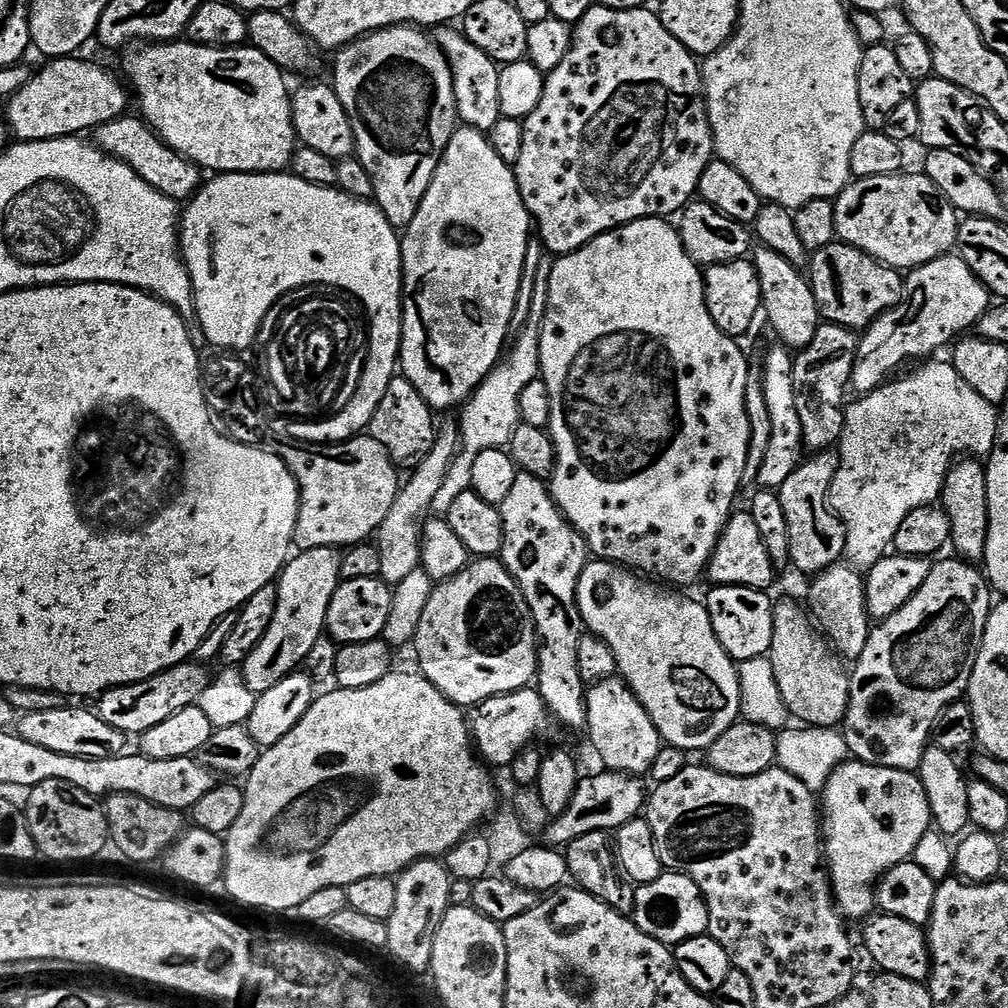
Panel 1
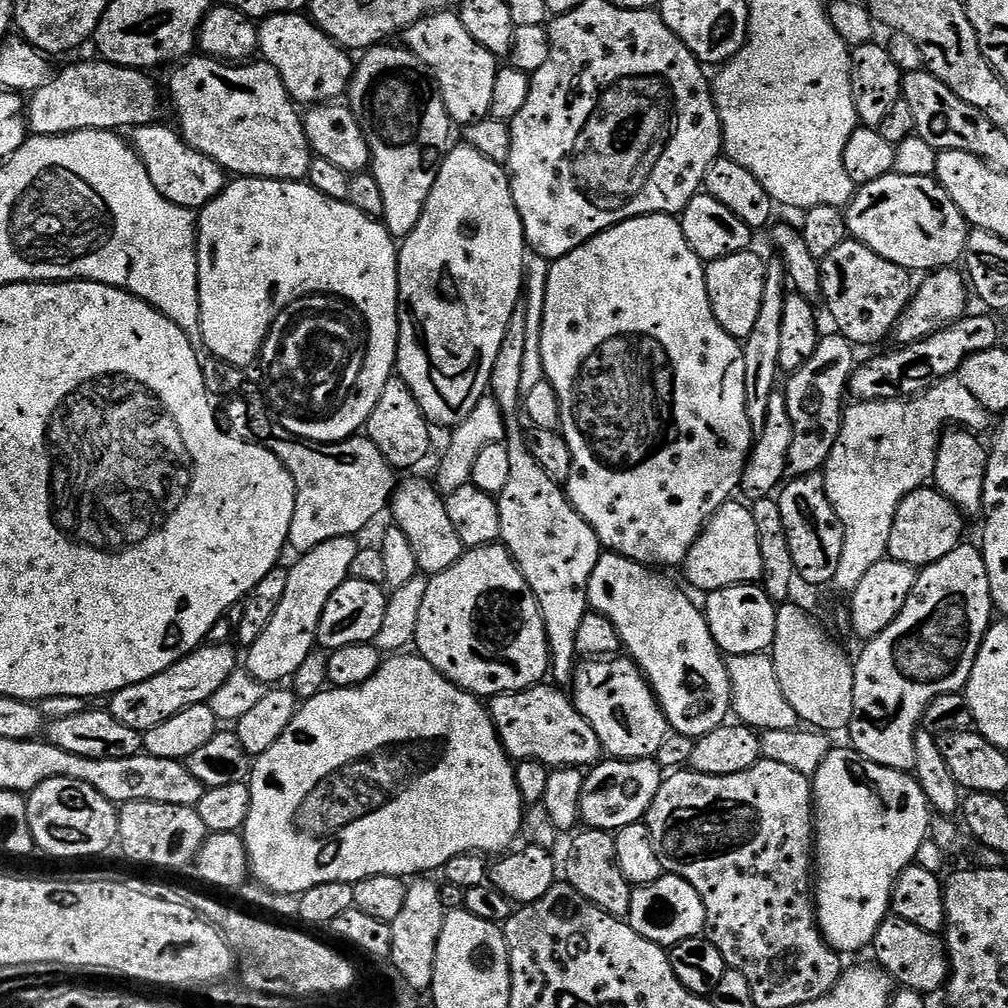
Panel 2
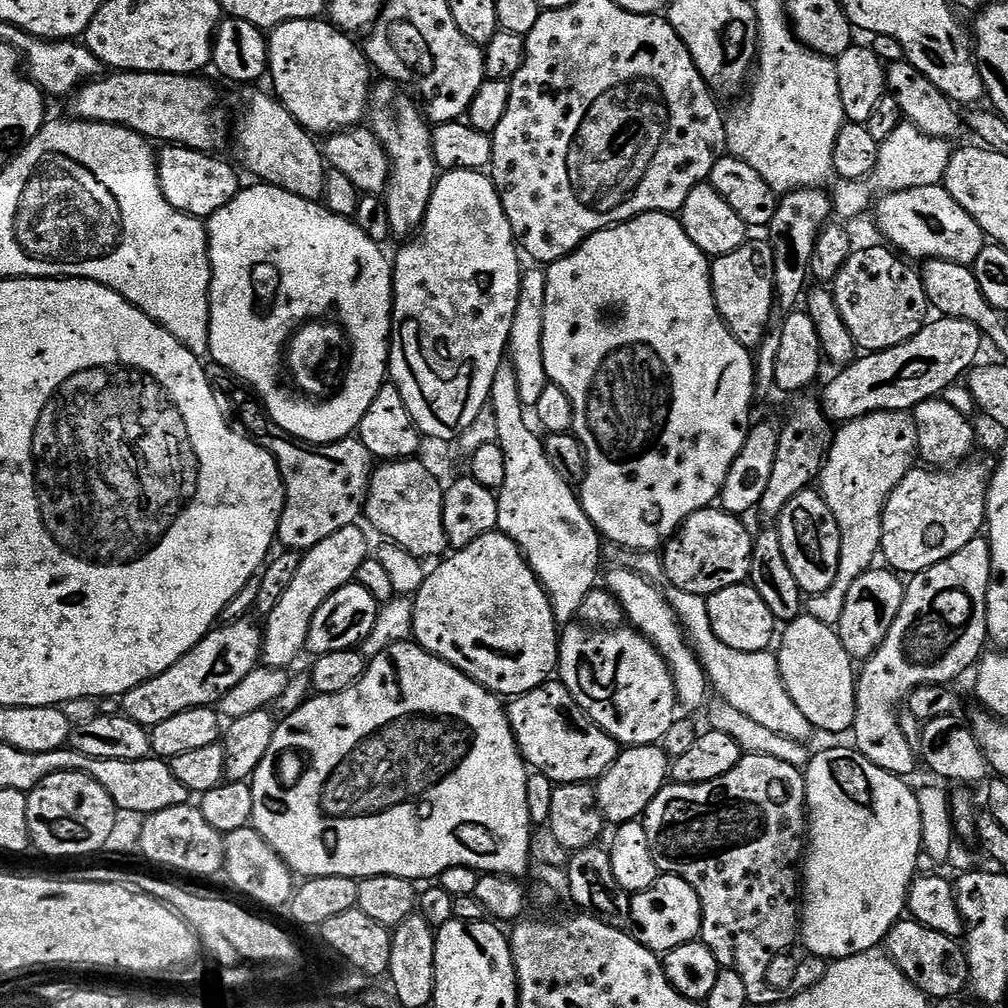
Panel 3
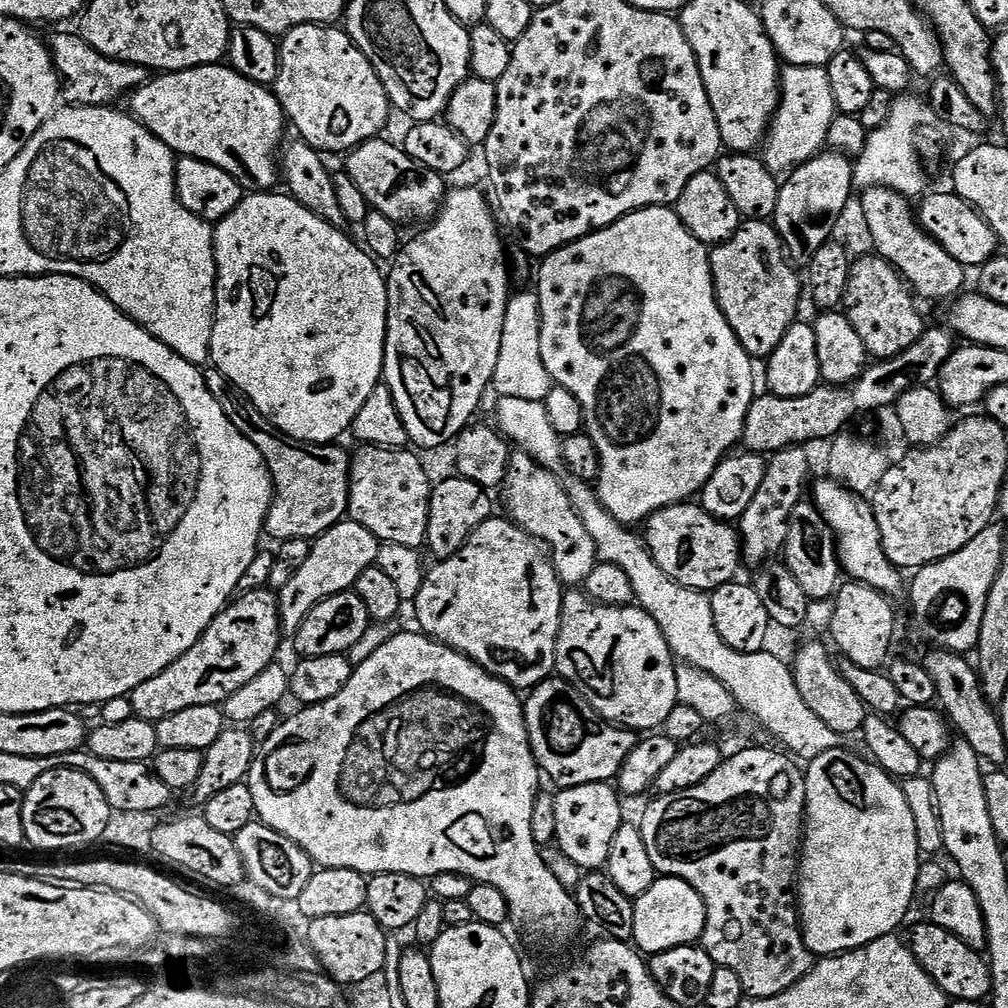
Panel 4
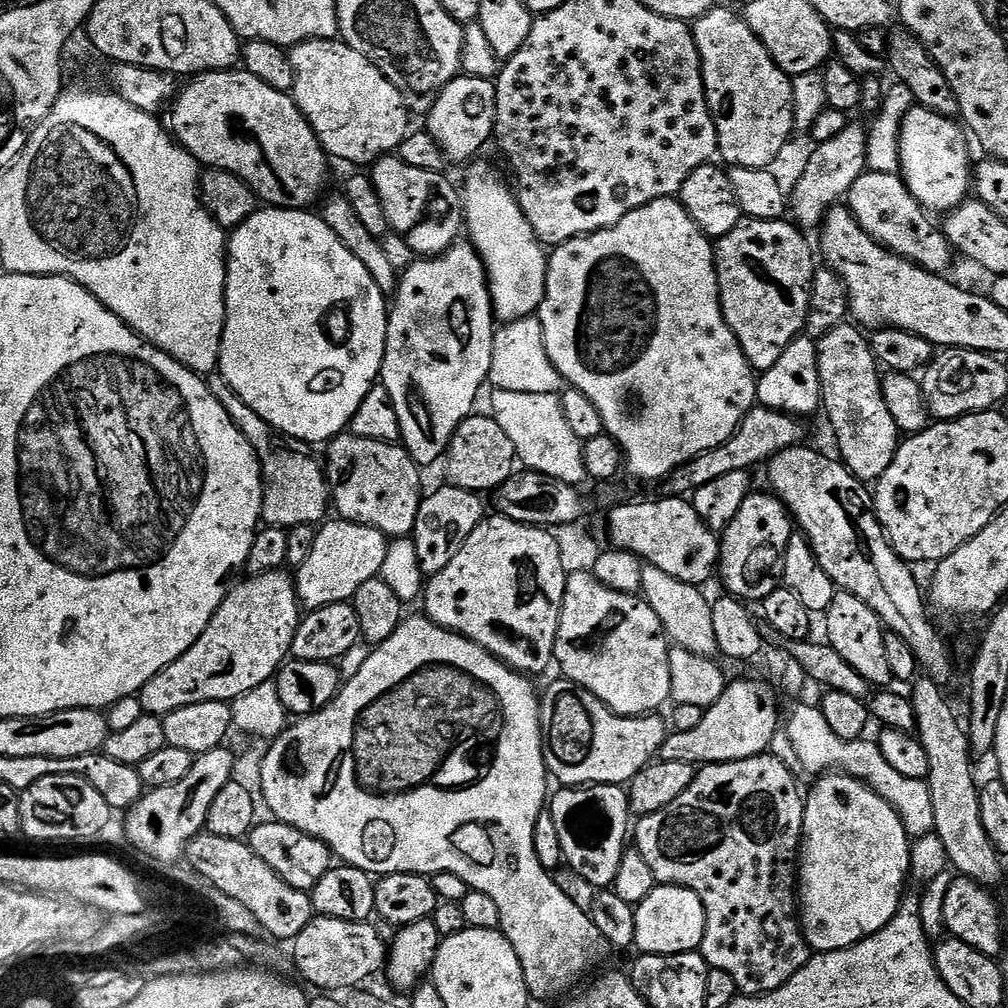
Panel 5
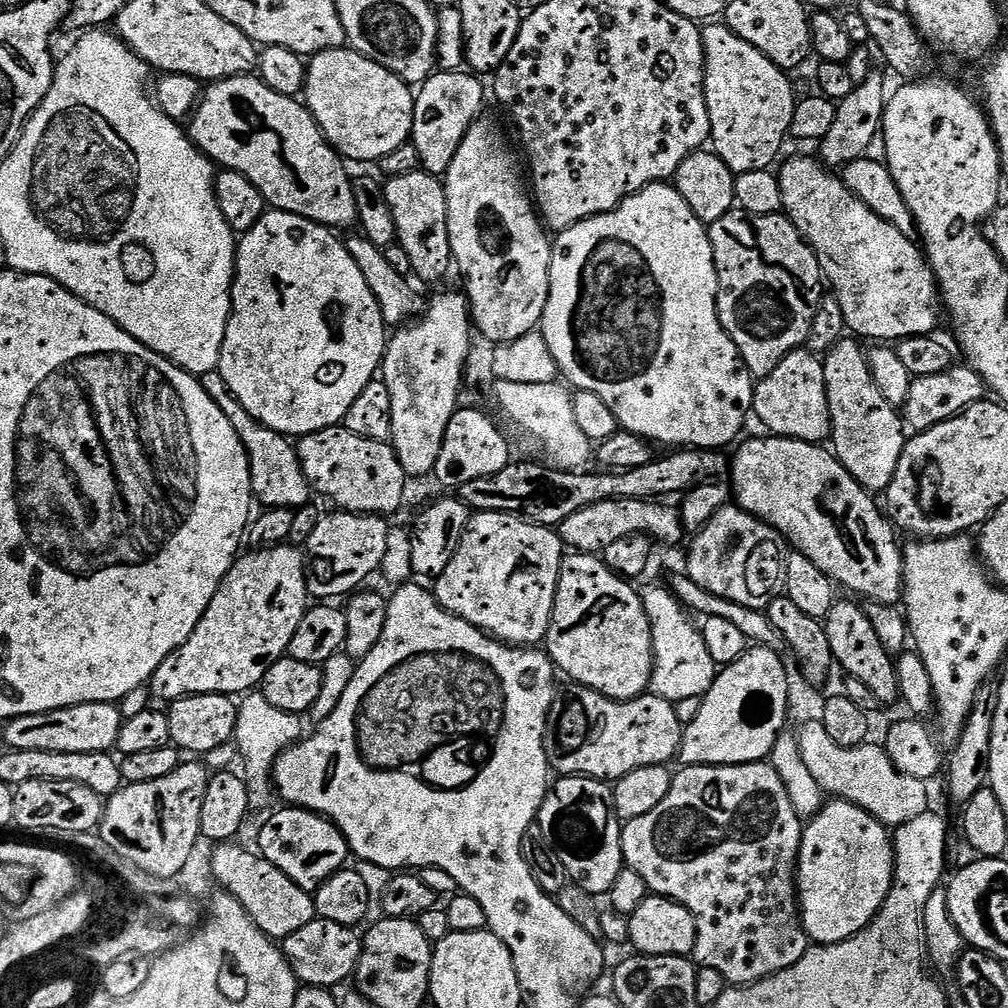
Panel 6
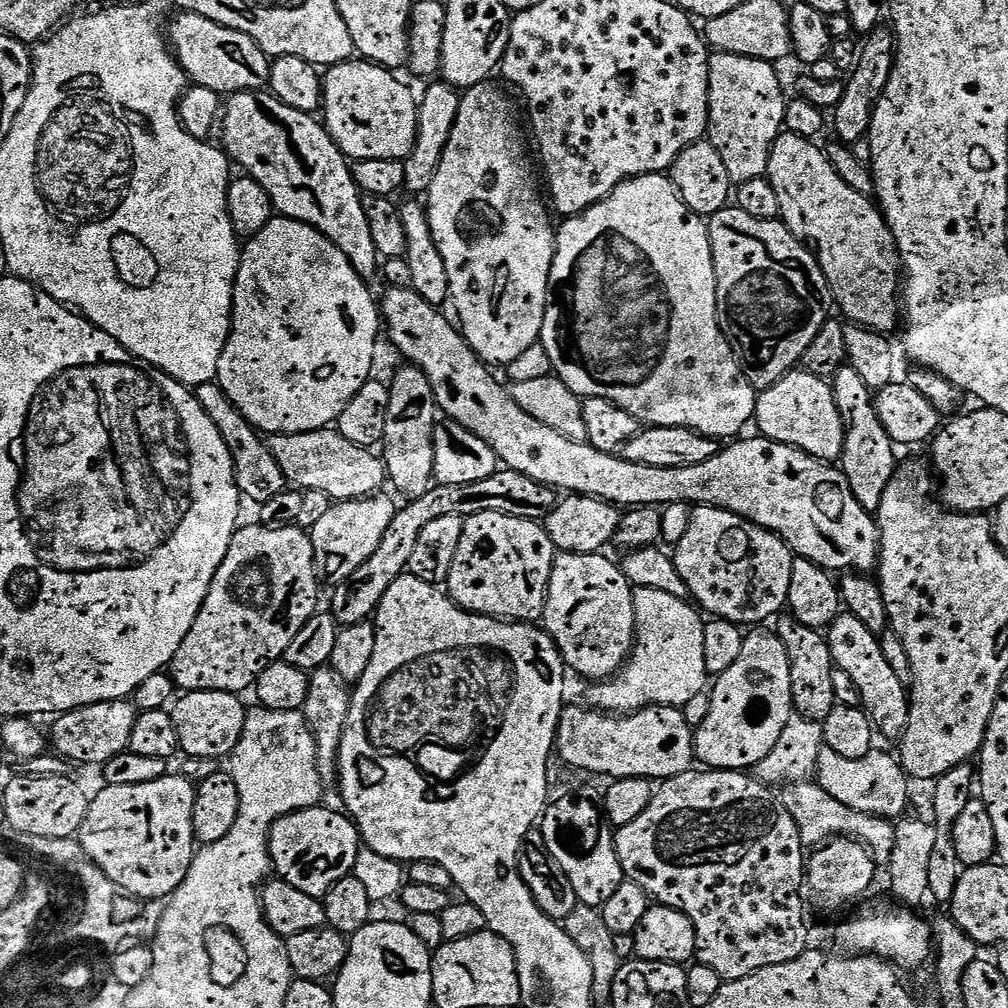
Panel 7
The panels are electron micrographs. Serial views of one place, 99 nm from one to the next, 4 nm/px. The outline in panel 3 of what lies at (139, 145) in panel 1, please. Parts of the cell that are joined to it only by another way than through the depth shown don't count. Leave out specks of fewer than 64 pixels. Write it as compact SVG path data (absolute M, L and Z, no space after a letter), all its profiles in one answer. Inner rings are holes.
M164 146L161 149L156 169L160 175L162 194L166 202L174 206L174 210L184 212L187 216L207 218L222 210L222 206L226 206L240 193L241 173L236 173L226 161L219 160L219 155L179 146Z

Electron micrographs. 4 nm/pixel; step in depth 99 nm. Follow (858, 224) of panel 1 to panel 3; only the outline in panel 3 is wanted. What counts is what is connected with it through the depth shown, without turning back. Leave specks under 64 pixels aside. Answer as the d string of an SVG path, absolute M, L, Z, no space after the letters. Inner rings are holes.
M943 183L934 186L918 186L914 190L902 190L901 192L890 192L881 195L875 201L874 213L876 212L876 224L880 227L880 232L885 236L887 243L891 245L897 253L905 257L913 258L917 256L920 262L925 260L949 260L955 264L971 266L975 264L978 254L986 246L986 237L984 231L974 222L958 202L948 191L944 189Z

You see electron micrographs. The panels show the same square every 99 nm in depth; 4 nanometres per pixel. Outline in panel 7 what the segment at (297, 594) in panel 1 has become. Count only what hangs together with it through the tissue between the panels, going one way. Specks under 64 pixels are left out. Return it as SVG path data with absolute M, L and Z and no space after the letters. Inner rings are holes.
M385 494L364 496L360 500L341 500L333 503L326 515L319 520L318 526L310 529L314 554L316 555L316 570L321 581L329 580L332 586L342 583L378 550L378 542L382 542L382 534L390 527L390 522L398 510L390 497Z

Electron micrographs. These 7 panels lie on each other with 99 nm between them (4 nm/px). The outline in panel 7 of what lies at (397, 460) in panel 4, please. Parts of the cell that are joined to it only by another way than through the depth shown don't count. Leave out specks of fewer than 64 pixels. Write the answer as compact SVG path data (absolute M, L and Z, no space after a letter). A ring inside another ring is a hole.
M332 426L319 428L313 432L295 432L289 436L273 435L268 440L268 448L271 449L278 464L282 466L285 481L289 485L300 490L322 490L322 494L326 494L333 502L360 500L364 496L377 495L383 489L380 487L386 484L383 459L373 449L354 446L354 442L342 438L342 434Z

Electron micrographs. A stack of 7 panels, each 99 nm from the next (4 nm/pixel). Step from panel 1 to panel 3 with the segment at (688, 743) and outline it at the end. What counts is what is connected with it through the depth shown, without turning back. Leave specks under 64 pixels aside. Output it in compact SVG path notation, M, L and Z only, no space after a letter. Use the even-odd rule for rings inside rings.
M619 566L613 567L613 569L606 581L606 587L618 598L627 623L637 632L641 632L656 647L658 654L668 664L668 669L672 672L672 682L676 687L677 701L683 707L685 704L688 708L701 707L700 709L703 709L710 696L708 676L704 673L700 661L697 660L696 653L692 651L676 617L672 614L671 608L668 607L661 589L653 581L640 576L634 570Z

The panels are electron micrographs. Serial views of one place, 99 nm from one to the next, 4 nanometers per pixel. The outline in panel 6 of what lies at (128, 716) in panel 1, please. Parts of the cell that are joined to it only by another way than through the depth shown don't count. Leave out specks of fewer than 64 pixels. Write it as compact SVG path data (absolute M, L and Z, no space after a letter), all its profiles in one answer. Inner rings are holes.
M296 546L248 551L232 563L194 634L177 652L167 656L152 675L153 701L171 702L206 694L248 694L274 662L285 659L290 638L294 638L298 622L302 622L310 607L305 553Z

